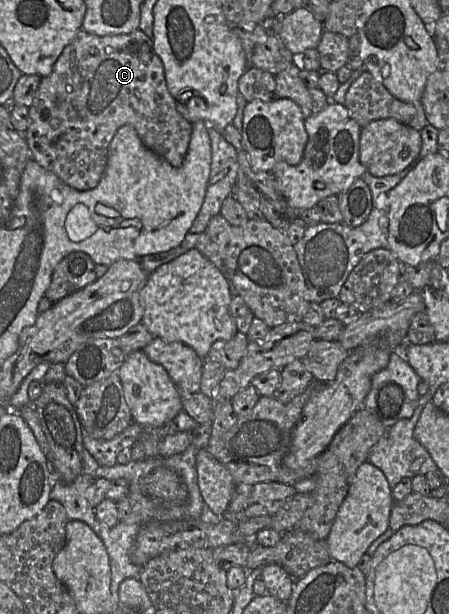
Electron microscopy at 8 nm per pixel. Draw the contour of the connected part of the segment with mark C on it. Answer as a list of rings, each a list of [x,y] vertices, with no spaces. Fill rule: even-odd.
[[[139,29],[129,34],[107,36],[98,36],[80,30],[74,40],[64,48],[56,60],[52,72],[48,76],[41,78],[32,104],[28,107],[28,115],[29,125],[24,133],[24,138],[31,152],[32,159],[43,168],[54,173],[65,184],[79,191],[90,190],[98,185],[106,168],[110,142],[116,131],[123,125],[131,125],[143,144],[157,155],[166,159],[174,168],[182,166],[192,134],[192,124],[178,111],[175,100],[168,90],[164,65],[161,58],[155,52],[153,39]]]

